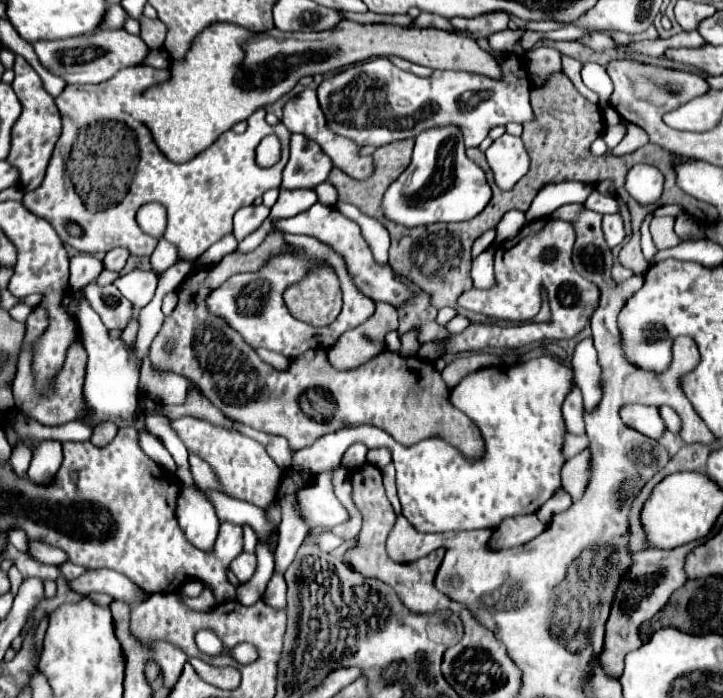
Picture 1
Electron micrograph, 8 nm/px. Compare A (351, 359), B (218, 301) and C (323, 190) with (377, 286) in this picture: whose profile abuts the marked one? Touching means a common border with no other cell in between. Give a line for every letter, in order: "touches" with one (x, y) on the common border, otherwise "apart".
A: touches (385, 302)
B: touches (340, 257)
C: touches (325, 204)

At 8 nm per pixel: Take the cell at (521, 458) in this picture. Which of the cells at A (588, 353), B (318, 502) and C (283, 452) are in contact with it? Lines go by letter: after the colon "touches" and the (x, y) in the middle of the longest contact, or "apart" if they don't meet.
A: touches (573, 377)
B: touches (325, 469)
C: touches (291, 460)

